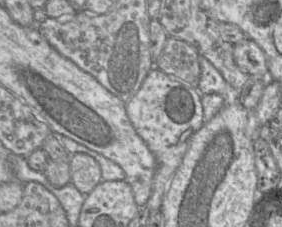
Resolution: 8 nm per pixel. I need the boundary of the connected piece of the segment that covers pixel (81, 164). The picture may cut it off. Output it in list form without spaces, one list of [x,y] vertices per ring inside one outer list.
[[[75,153],[70,156],[69,171],[70,182],[83,195],[89,194],[102,181],[99,164],[85,153]]]

